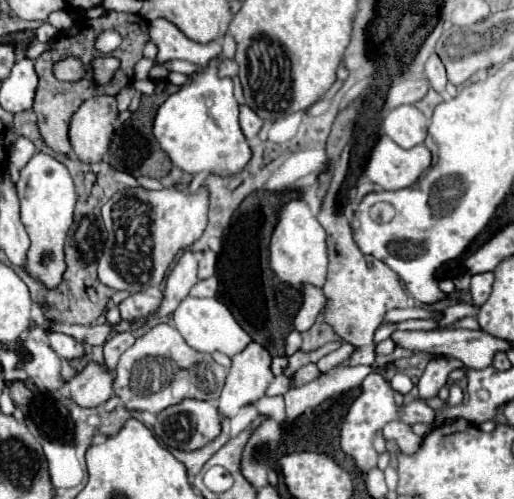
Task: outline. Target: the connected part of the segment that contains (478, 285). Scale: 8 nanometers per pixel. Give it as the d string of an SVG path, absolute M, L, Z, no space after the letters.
M493 272L475 274L475 276L471 278L471 300L473 300L473 304L481 306L481 304L491 296L493 280L495 280L495 274L493 274Z

